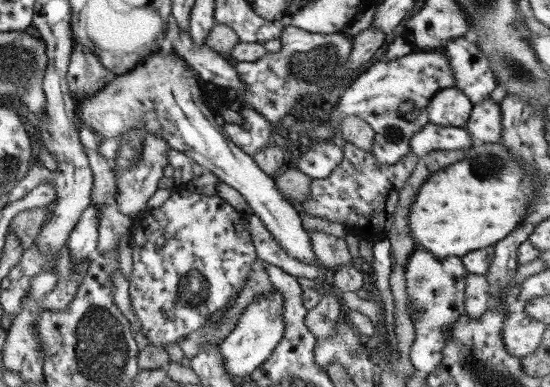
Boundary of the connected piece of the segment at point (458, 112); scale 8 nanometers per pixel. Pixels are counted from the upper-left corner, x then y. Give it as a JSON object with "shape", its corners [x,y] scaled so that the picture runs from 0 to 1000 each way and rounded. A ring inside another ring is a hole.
{"shape":[[[827,225],[796,233],[775,269],[776,315],[796,326],[840,328],[860,274]]]}

